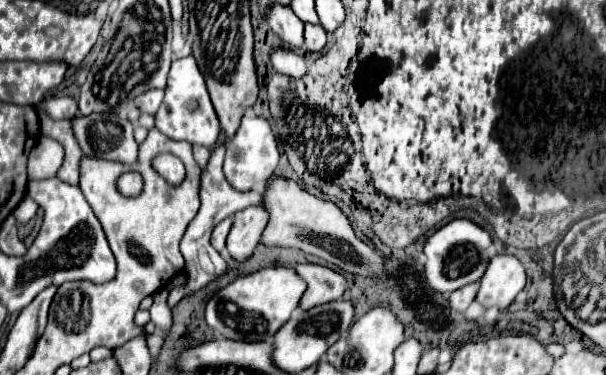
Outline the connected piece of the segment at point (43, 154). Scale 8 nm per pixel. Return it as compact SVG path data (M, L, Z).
M47 136L39 138L29 154L29 180L43 180L56 175L63 164L63 146Z

